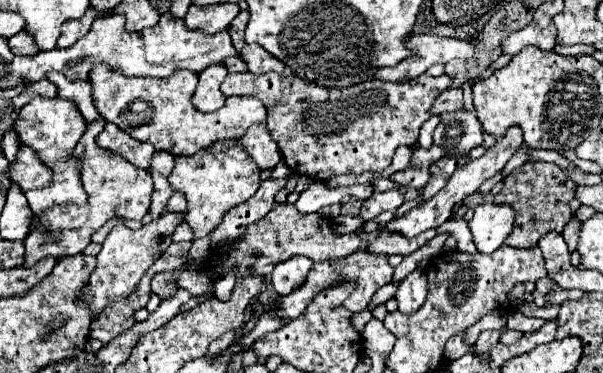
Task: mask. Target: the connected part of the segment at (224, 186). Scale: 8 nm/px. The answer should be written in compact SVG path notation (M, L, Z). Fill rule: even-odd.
M232 147L216 155L200 151L194 157L178 159L174 171L170 173L170 185L174 191L186 195L186 223L190 225L194 239L202 239L222 221L228 209L248 201L256 193L260 187L260 169L248 155L244 155L244 151L240 151L240 147Z

